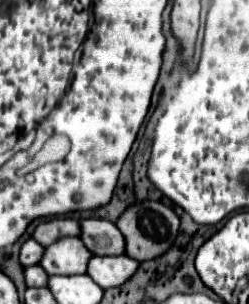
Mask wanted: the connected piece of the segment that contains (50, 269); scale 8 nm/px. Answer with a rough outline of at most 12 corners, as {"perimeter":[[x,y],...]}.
{"perimeter":[[59,237],[39,265],[47,275],[85,273],[91,253],[79,237]]}

